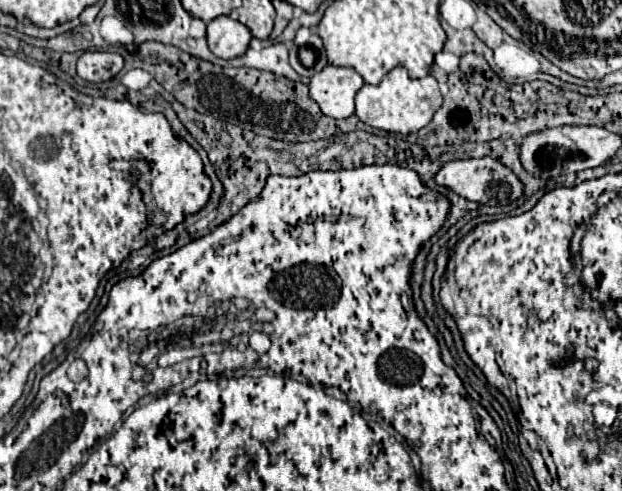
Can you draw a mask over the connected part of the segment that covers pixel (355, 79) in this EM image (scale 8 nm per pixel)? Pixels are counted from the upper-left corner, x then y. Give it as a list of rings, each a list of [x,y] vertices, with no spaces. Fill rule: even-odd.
[[[327,64],[311,82],[311,98],[329,118],[343,120],[355,114],[355,94],[363,88],[363,78],[353,68],[339,68]]]

